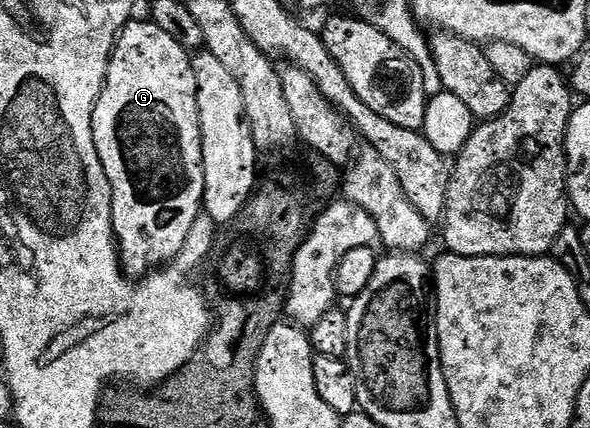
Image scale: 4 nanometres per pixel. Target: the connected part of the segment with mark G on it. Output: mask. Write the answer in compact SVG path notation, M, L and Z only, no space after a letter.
M150 20L144 22L129 21L128 25L120 32L116 39L116 46L112 50L112 59L108 65L108 75L104 81L104 91L100 99L96 101L96 107L92 113L92 135L94 136L94 148L98 152L98 160L102 160L102 168L106 172L106 180L110 180L110 192L112 193L112 227L116 233L116 245L120 251L120 264L125 274L133 280L139 280L172 262L178 252L186 244L186 236L190 236L190 228L202 216L204 205L204 165L202 164L202 136L200 135L200 113L198 112L198 100L196 99L196 73L192 67L192 58L189 51L174 40L174 36L166 36L158 24Z

